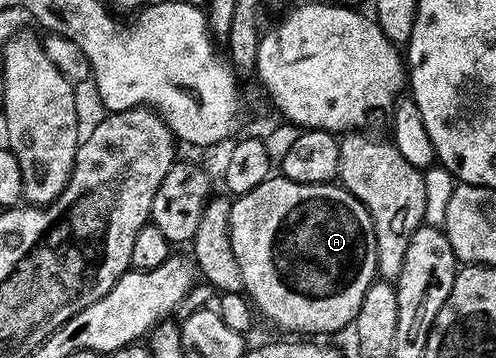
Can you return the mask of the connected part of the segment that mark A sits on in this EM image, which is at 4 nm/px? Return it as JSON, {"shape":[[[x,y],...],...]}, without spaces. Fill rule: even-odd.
{"shape":[[[270,177],[258,189],[232,199],[228,232],[253,308],[288,331],[340,331],[347,323],[349,326],[362,305],[362,297],[366,297],[366,289],[377,278],[376,238],[370,213],[358,197],[335,182],[299,183]]]}

